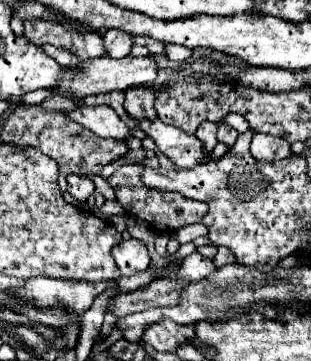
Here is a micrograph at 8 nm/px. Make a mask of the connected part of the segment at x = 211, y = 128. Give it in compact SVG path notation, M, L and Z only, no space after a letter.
M206 121L206 123L202 123L202 125L198 127L198 131L196 131L196 137L204 143L204 153L206 153L208 157L212 155L214 147L216 147L216 143L218 143L218 139L216 139L216 129L218 129L216 123Z

